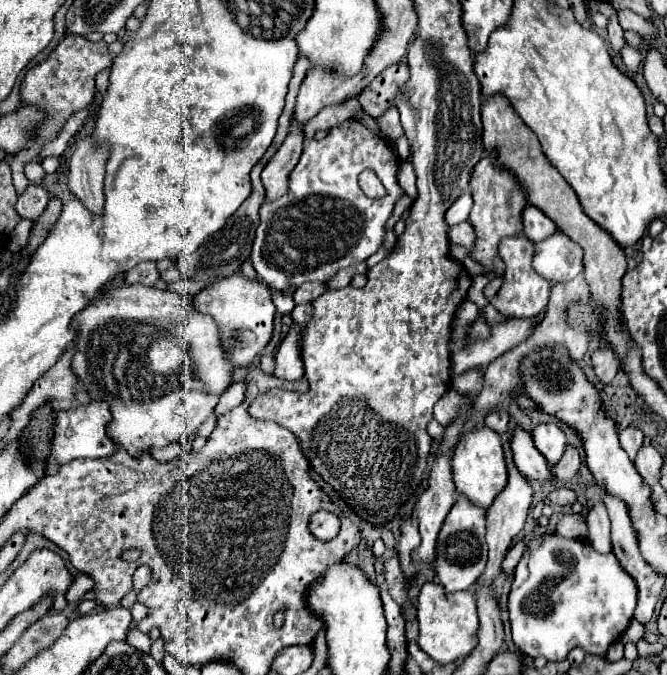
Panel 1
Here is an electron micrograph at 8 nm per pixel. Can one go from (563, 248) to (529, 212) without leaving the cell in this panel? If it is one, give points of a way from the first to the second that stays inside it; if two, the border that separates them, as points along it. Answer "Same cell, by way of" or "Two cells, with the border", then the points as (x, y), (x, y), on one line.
Two cells, with the border (535, 244), (551, 237), (557, 230)

